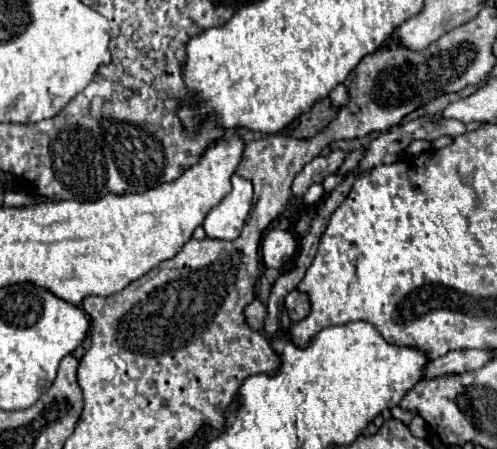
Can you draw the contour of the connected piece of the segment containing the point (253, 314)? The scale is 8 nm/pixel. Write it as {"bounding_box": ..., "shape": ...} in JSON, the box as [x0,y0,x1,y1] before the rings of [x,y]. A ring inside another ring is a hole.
{"bounding_box":[245,300,267,330],"shape":[[[253,300],[247,308],[245,308],[245,318],[247,318],[247,324],[253,328],[253,330],[261,330],[265,326],[265,316],[267,316],[267,308],[263,302],[259,300]]]}

